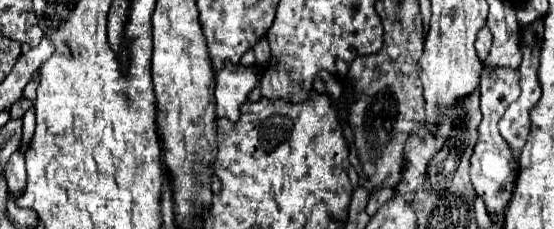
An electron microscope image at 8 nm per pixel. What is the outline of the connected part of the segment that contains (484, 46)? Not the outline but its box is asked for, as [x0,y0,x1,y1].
[474,26,492,60]

